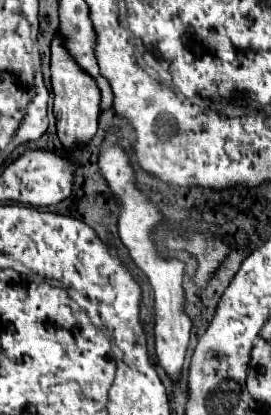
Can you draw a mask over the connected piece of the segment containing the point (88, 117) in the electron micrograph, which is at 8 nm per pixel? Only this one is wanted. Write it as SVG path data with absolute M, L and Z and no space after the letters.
M56 33L50 45L50 71L52 71L52 91L54 91L54 115L58 125L58 137L64 143L64 147L78 147L90 141L98 127L98 115L100 115L100 89L96 87L96 81L92 75L88 75L76 61L72 59L72 53L64 47L62 35Z

